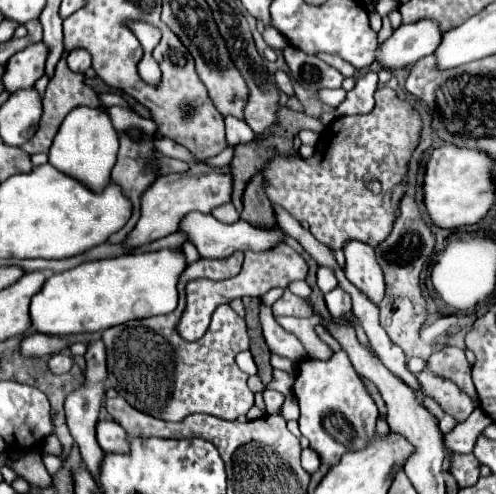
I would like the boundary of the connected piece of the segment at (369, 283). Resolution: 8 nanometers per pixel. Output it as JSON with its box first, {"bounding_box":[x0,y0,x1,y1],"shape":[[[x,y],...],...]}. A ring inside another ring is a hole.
{"bounding_box":[342,240,384,304],"shape":[[[348,240],[342,250],[346,256],[346,278],[378,304],[384,296],[384,276],[374,250],[360,240]]]}

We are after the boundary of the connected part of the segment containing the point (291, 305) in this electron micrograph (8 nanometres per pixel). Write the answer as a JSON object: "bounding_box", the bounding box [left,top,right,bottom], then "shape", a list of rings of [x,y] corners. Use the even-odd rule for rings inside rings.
{"bounding_box":[272,288,312,318],"shape":[[[288,288],[284,290],[282,298],[272,304],[272,312],[274,312],[274,318],[278,318],[278,316],[300,316],[300,318],[312,316],[310,304],[306,300],[294,296]]]}

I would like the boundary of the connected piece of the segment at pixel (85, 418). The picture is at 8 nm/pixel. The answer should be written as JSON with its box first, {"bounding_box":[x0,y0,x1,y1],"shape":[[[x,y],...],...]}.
{"bounding_box":[64,340,106,478],"shape":[[[100,340],[90,342],[90,348],[88,348],[88,352],[86,352],[84,358],[86,358],[84,384],[66,396],[64,410],[66,410],[66,424],[68,424],[70,434],[74,436],[76,444],[80,446],[82,460],[88,466],[90,474],[96,478],[98,476],[98,464],[102,462],[102,456],[104,456],[102,448],[96,442],[96,434],[94,434],[94,426],[98,422],[100,408],[102,408],[102,404],[106,400],[106,384],[104,384],[106,382],[106,354],[104,354],[104,344]]]}

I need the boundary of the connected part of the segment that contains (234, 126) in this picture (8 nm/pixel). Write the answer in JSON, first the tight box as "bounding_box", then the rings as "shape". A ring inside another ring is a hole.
{"bounding_box":[226,116,254,146],"shape":[[[234,116],[226,118],[226,140],[228,140],[230,146],[246,144],[252,138],[254,138],[254,132],[252,132],[252,128],[244,120],[238,120]]]}

